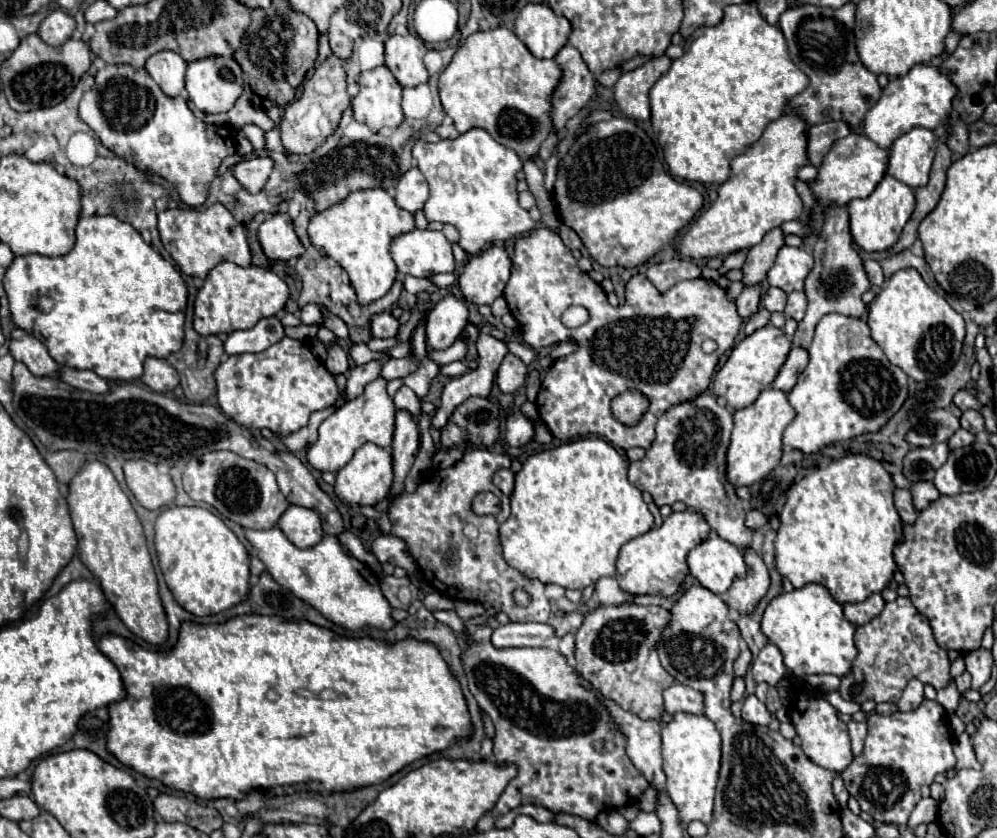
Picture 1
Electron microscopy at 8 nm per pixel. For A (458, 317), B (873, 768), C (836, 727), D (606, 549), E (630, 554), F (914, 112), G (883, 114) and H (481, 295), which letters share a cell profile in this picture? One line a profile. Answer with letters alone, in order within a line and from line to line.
A
B
C
D
E
F G
H

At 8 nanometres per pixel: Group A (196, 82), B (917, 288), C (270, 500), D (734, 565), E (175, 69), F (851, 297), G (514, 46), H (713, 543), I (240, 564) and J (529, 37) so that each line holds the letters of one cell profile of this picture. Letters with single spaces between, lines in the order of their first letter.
A
B
C
D H
E
F
G
I
J

